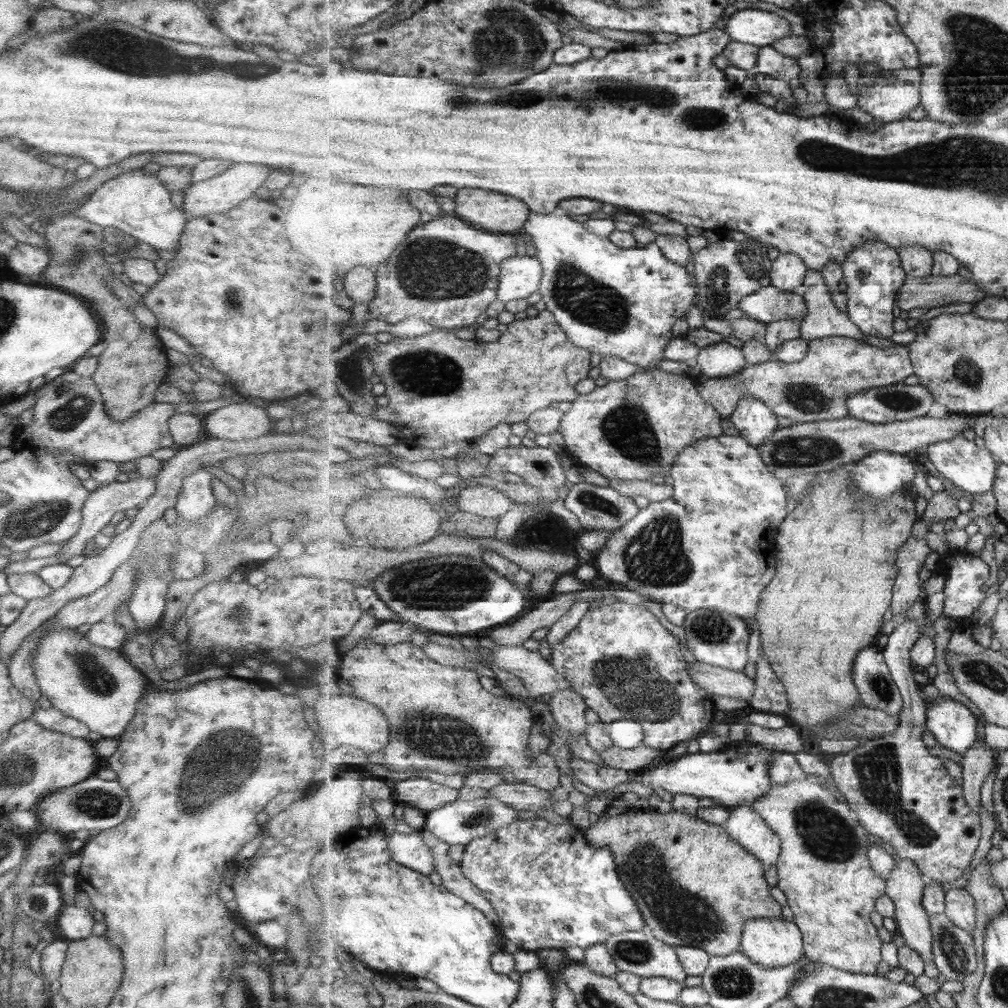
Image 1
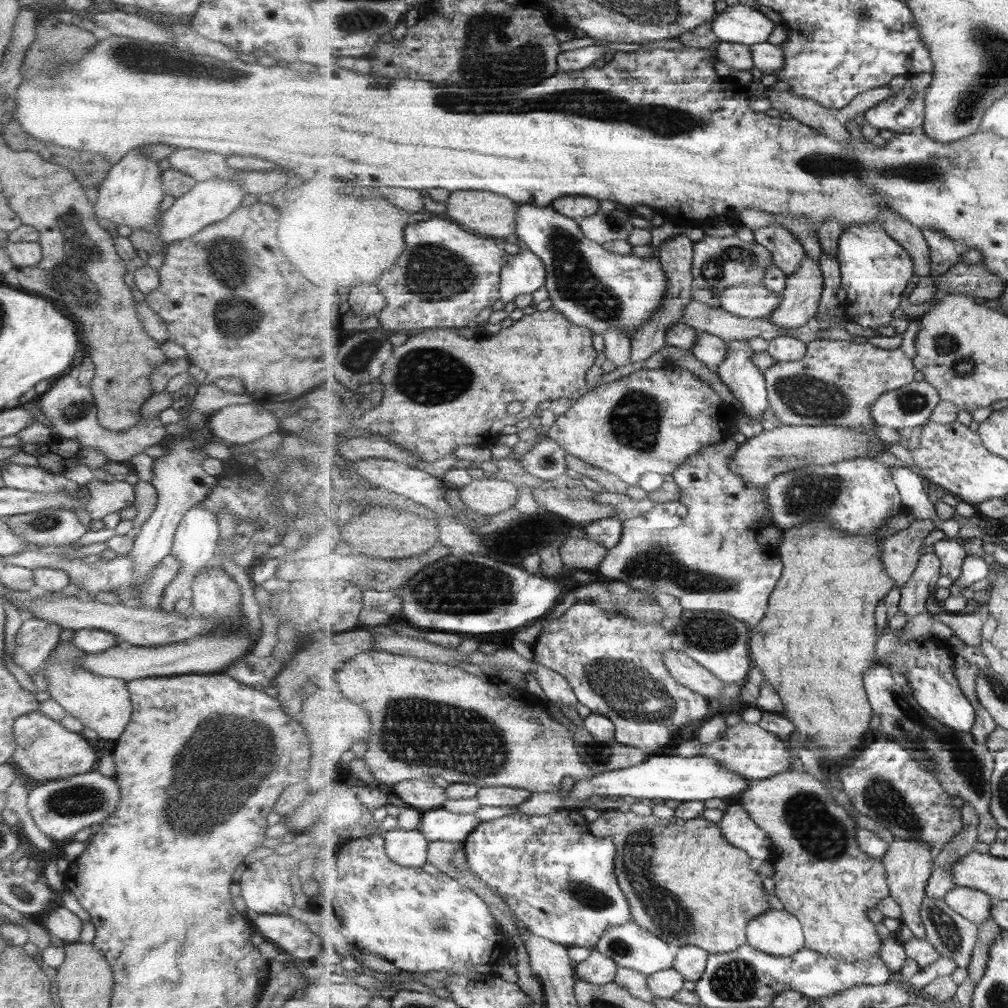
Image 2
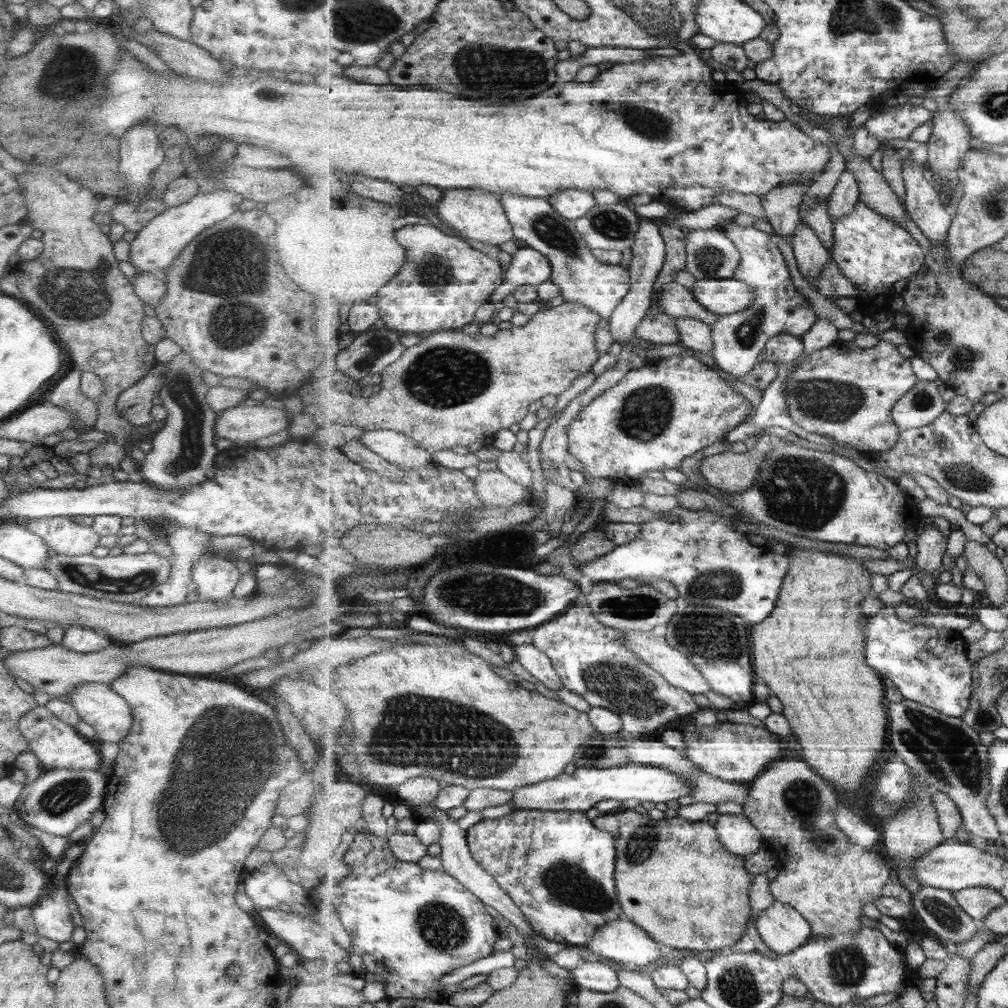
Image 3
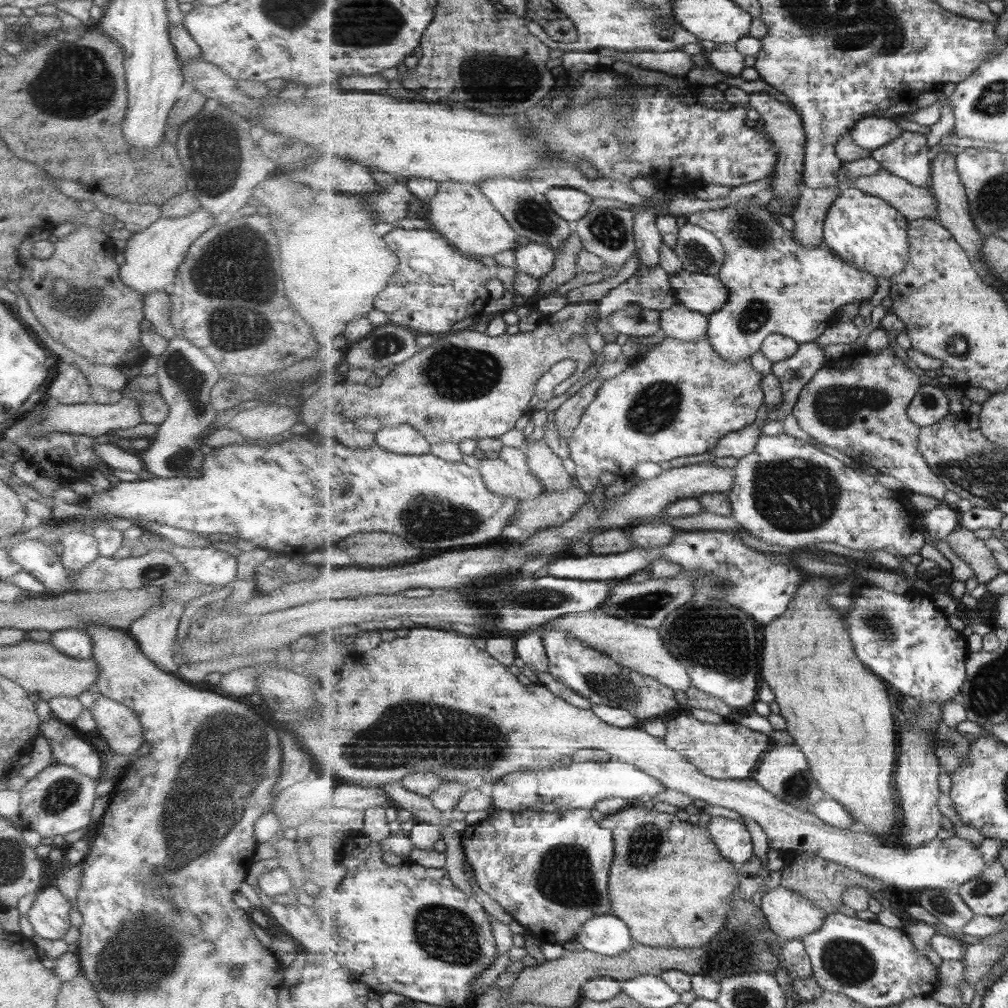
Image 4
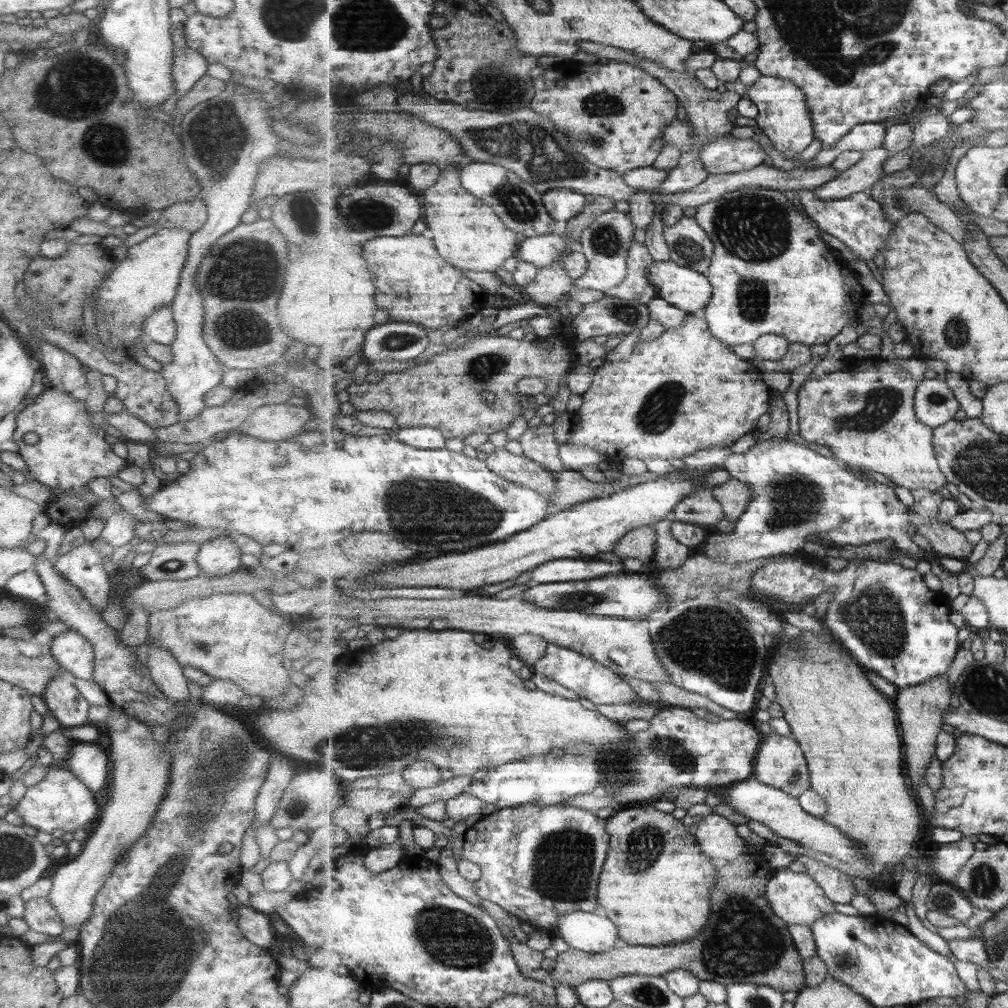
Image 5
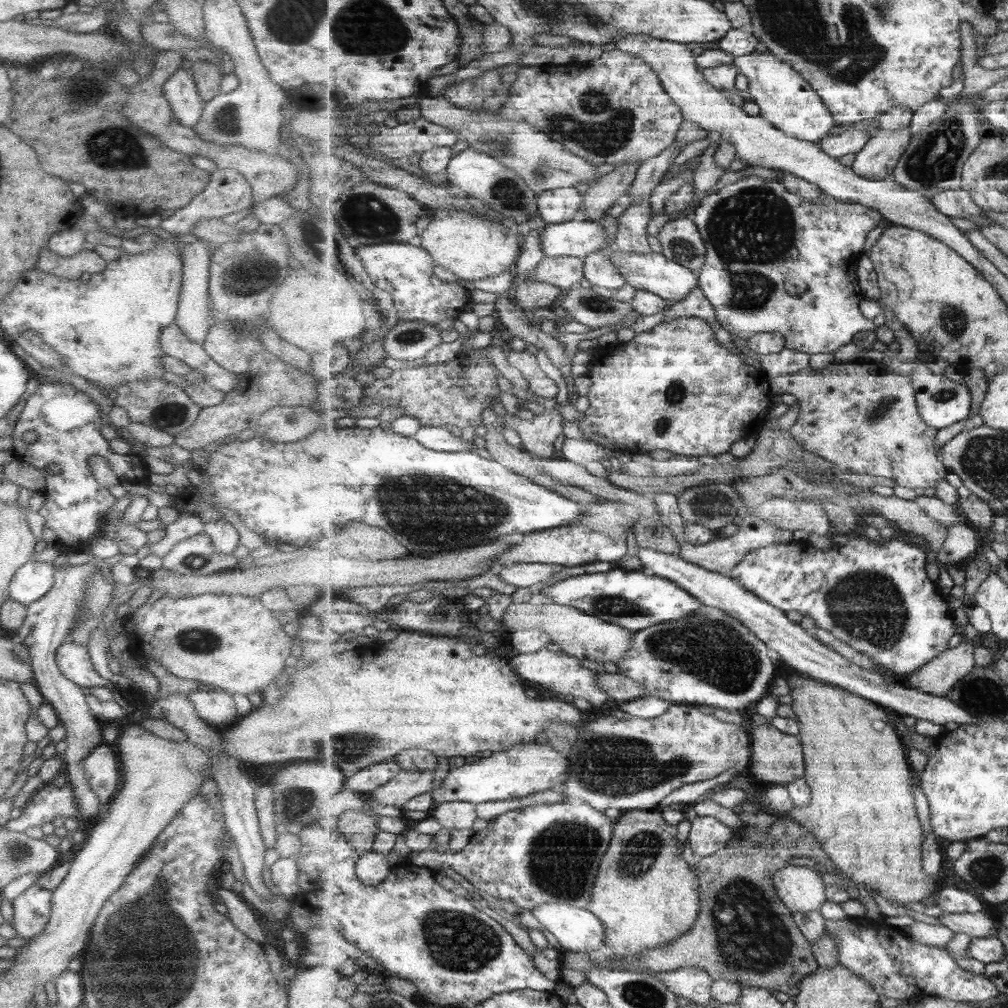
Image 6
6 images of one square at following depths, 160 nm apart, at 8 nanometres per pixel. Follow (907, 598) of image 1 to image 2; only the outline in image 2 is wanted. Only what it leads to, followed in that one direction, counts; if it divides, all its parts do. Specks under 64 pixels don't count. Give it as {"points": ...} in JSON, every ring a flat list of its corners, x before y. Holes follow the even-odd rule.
{"points":[[917,519,909,528,883,539,881,548,884,565,900,590,914,577,925,538,931,536,938,523,933,519]]}

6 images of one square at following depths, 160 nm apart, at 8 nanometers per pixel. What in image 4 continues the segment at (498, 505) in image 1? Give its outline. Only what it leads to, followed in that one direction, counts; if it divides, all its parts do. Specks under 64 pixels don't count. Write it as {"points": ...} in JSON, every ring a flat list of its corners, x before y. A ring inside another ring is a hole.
{"points":[[501,458,481,460,480,473,493,493,515,497,519,501,533,499,547,492,544,484,529,471,519,471,508,466]]}

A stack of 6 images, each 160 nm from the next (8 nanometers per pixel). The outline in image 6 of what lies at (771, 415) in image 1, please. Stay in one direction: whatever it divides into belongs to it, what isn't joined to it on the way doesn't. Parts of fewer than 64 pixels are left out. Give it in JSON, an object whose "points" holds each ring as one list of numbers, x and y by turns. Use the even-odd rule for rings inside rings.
{"points":[[744,176,736,182,720,188,715,194,705,196,699,206,694,209,692,218,706,246,705,267,698,274,699,288,713,306,716,320,731,335,735,334,740,338,749,339,760,332,779,332,785,337,788,348,812,355,835,353,845,344,851,343,857,332,876,330,875,322,865,318,863,312,859,310,859,302,865,298,861,294,859,280,857,280,857,261,864,254,865,240,867,240,869,232,875,230,879,226,879,222,884,219,875,209,859,203,841,201,826,193,824,196,820,196,816,202,811,202,798,194,789,192,783,182,765,180,760,176]]}

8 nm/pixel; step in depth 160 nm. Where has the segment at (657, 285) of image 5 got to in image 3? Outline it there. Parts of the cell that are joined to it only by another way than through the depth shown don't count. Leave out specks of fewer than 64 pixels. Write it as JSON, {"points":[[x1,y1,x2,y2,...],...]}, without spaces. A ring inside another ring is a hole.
{"points":[[697,280,692,291,697,301,719,316,743,312,755,302,753,288,741,280]]}

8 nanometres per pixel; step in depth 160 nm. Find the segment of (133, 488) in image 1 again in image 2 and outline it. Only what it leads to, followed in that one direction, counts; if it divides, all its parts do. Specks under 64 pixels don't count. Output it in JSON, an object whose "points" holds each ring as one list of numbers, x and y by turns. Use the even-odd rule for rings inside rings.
{"points":[[91,479,85,487,88,490,88,503,83,512,91,520,101,521,107,514,119,513,131,506,135,498,132,485,126,481,102,483]]}

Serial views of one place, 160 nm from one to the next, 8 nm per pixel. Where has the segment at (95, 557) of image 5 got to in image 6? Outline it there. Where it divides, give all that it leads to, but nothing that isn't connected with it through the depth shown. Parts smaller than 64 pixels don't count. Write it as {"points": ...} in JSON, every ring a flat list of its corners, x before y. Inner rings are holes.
{"points":[[94,562,79,565,67,564,65,567,54,568,49,590,37,602,24,606,25,616,22,624,14,631,15,636,11,636,12,641,17,641,28,648,33,684,37,687,37,691,39,691,44,703,55,710,58,723,65,729,64,742,66,746,63,755,63,771,67,776,67,784,72,788,81,821,94,821,101,814,96,794,93,794,85,783,83,760,92,748,102,744,102,723,98,723,88,710,81,687,61,676,54,661,54,652,76,625,76,616,78,616,80,604,84,599,84,590,86,589,88,578,96,570,98,570,98,567]]}

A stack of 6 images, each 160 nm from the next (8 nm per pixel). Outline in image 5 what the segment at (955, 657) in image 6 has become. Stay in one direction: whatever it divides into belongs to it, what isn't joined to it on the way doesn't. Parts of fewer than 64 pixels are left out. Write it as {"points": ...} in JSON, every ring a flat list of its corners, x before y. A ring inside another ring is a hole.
{"points":[[948,674,936,676,933,680,920,684,919,686,907,687,897,690,894,695,897,705,898,720,901,722,902,732,905,733,905,759,906,774,914,790,926,779,927,767,935,757,937,738,943,731,945,715,951,708,951,696,954,695,952,684,949,682]]}

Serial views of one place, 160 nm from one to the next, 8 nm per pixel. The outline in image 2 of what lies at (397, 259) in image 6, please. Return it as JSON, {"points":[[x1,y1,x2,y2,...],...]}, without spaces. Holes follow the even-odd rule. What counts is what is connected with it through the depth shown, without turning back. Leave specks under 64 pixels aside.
{"points":[[441,216,441,218,433,218,433,220,427,220,427,222,423,223,414,223,408,226,405,229,405,241,408,245,408,248,405,248,405,252,403,252,403,256,399,260,397,260,397,264,393,267,389,267,387,271,383,272,383,276,381,276,381,280,377,282,376,286,379,291,386,299,385,308,375,317,377,326,382,330,389,330,392,332,405,332,412,333,417,329,436,329,436,328,444,328,444,329,457,329,457,328,465,328,465,326,473,327,474,320,477,320,477,316,485,310,485,308,489,308,493,306,495,302,500,300,500,284,501,284,501,271,502,268,505,267,509,262,509,254,507,254,507,250,503,250,503,248,499,248,499,242,494,240,493,238,477,236,476,233,468,232,467,229,462,228,455,221,451,221,446,216]]}

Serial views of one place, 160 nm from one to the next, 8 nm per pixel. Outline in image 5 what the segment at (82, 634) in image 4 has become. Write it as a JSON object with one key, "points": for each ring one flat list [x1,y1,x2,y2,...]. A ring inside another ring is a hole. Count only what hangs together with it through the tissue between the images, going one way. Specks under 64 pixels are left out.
{"points":[[67,629,47,641,50,643,51,656,69,676,90,679,94,656,92,645,85,637]]}

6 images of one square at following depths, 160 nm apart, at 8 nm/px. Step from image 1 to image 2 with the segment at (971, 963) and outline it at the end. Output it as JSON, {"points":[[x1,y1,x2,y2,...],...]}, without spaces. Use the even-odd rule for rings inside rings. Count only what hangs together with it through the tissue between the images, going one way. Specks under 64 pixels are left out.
{"points":[[926,896,922,904,928,940,939,954,951,958,959,968,968,968,976,947,980,925,953,910,943,898]]}

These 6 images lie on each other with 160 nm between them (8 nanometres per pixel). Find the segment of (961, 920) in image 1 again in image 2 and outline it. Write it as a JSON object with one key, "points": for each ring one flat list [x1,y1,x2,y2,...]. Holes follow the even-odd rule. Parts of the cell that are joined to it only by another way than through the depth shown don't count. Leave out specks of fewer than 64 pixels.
{"points":[[959,885,944,898,953,910,978,925,982,925,991,916,992,900,993,897,987,892]]}

